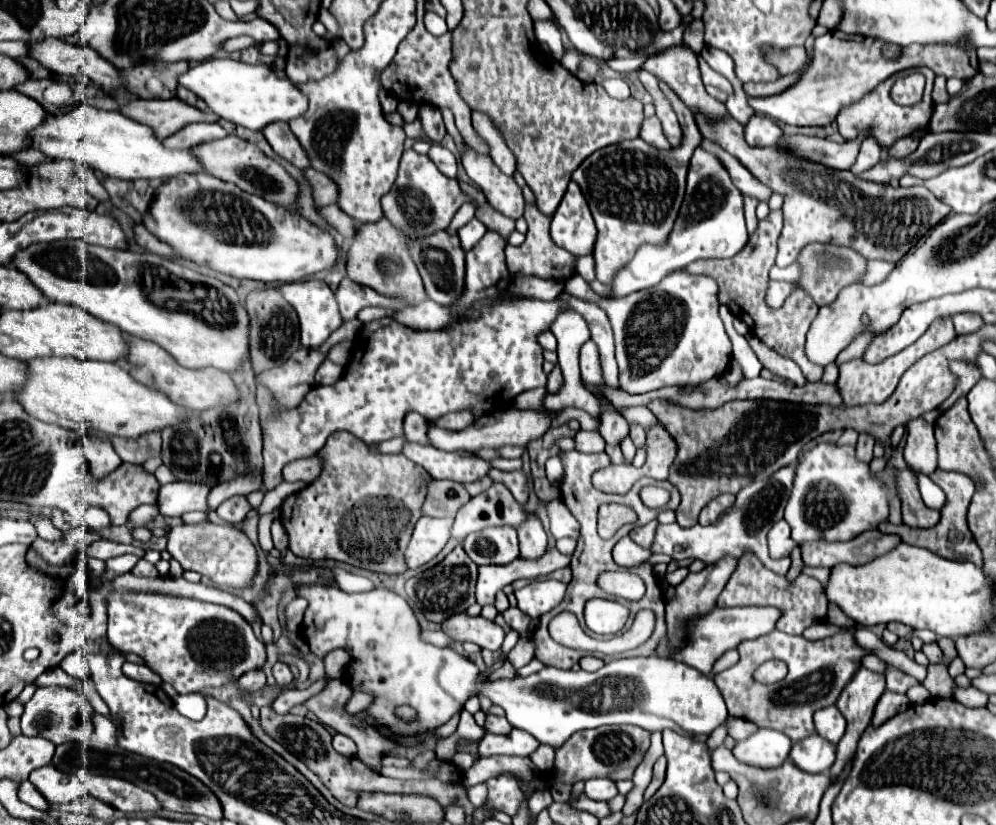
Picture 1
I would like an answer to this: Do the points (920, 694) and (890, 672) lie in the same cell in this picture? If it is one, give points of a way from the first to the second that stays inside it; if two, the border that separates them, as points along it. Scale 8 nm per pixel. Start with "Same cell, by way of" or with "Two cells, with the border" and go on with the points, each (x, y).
Two cells, with the border (906, 694), (906, 692), (913, 685), (916, 685), (920, 682)

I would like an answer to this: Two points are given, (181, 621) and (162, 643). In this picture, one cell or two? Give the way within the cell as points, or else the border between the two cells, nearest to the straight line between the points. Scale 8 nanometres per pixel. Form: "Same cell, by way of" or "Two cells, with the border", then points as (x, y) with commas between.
Same cell, by way of (163, 645)

